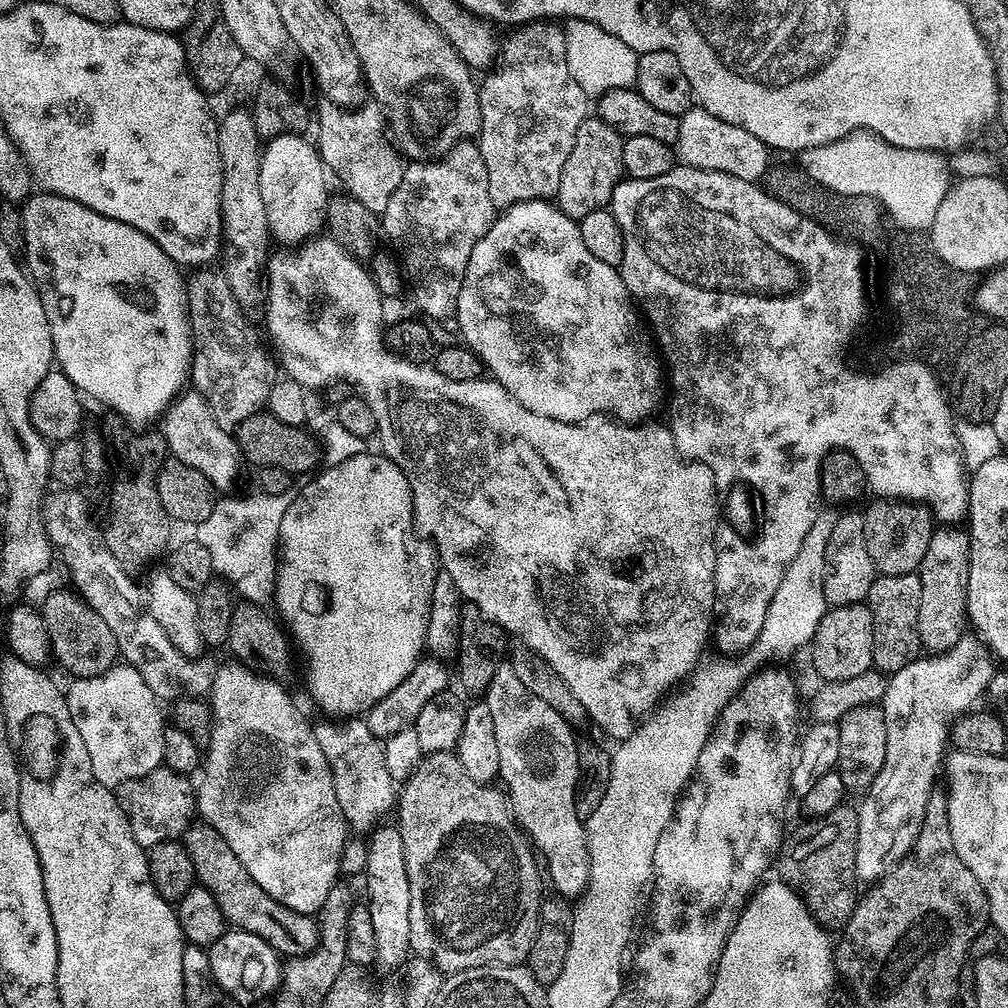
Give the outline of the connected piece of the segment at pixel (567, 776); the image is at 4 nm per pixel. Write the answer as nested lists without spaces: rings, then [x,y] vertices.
[[[502,662],[494,670],[482,700],[490,706],[494,738],[498,742],[499,779],[504,780],[503,787],[517,825],[542,857],[547,883],[549,880],[556,891],[553,893],[560,898],[583,896],[590,882],[590,850],[585,821],[580,820],[575,810],[579,770],[573,725],[548,702],[530,694],[508,662]]]

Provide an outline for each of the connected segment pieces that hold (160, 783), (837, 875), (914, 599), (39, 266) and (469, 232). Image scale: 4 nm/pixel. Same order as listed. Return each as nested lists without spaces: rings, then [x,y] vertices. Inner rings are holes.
[[[167,766],[150,770],[150,774],[142,774],[142,778],[134,778],[121,784],[118,799],[126,818],[130,822],[130,830],[134,838],[145,850],[154,847],[158,842],[166,842],[183,837],[184,832],[197,815],[196,788],[187,775],[176,772]]]
[[[851,803],[838,805],[830,814],[805,819],[796,829],[789,831],[778,848],[774,868],[780,871],[779,879],[800,895],[809,914],[825,930],[843,929],[854,914],[858,891],[856,883],[856,851],[858,850],[858,814]]]
[[[916,572],[877,575],[868,591],[867,605],[872,619],[872,668],[891,674],[902,670],[921,655],[922,645],[918,634],[918,598],[922,598],[922,582]]]
[[[33,191],[23,201],[21,220],[24,231],[22,260],[24,256],[23,263],[26,265],[26,271],[42,298],[42,306],[46,310],[46,318],[52,335],[54,360],[59,371],[64,372],[66,378],[70,378],[70,382],[74,382],[76,389],[85,397],[93,396],[98,403],[105,404],[108,410],[123,416],[125,421],[133,425],[144,426],[147,425],[144,424],[147,420],[152,420],[155,416],[157,419],[185,387],[192,367],[192,327],[188,321],[188,286],[181,265],[174,263],[149,236],[134,230],[134,226],[123,224],[114,218],[106,218],[82,206],[76,200],[60,196],[57,192]]]
[[[475,143],[458,144],[446,158],[435,162],[412,162],[405,167],[402,182],[398,182],[398,190],[390,194],[390,202],[382,213],[382,232],[383,235],[384,232],[388,235],[389,242],[393,244],[391,247],[398,253],[407,287],[408,284],[412,287],[412,296],[416,299],[417,306],[425,312],[425,317],[433,316],[436,320],[444,320],[455,313],[470,254],[478,238],[488,232],[493,219],[488,171]]]

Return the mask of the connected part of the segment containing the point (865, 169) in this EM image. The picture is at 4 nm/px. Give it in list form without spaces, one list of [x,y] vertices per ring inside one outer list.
[[[863,130],[852,132],[830,144],[811,148],[804,156],[804,162],[816,179],[840,188],[840,192],[867,194],[883,209],[891,223],[909,230],[931,229],[934,214],[938,214],[942,198],[946,198],[948,189],[954,183],[949,157],[945,153],[932,152],[928,148],[899,148],[887,144],[881,136]]]

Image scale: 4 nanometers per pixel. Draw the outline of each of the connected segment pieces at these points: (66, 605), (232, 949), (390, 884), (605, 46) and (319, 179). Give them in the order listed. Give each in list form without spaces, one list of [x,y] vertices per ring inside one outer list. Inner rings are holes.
[[[52,592],[38,611],[46,626],[51,659],[57,660],[69,672],[69,677],[94,678],[116,667],[121,659],[118,642],[114,634],[110,634],[110,626],[106,626],[84,600],[68,592]]]
[[[225,930],[222,938],[218,938],[218,942],[211,944],[206,951],[210,958],[210,970],[214,970],[218,986],[222,986],[222,990],[226,990],[226,994],[233,996],[242,1006],[255,1006],[279,989],[281,957],[267,942],[258,938],[258,934]]]
[[[395,823],[384,824],[371,829],[372,836],[367,837],[368,857],[364,872],[368,876],[368,897],[366,903],[370,910],[370,922],[374,926],[374,943],[378,946],[377,961],[390,968],[399,960],[405,961],[410,954],[410,878],[406,874],[406,850],[402,850],[402,834]]]
[[[569,19],[564,28],[566,34],[566,62],[570,66],[570,74],[574,74],[574,82],[582,86],[589,98],[605,96],[610,90],[631,88],[636,83],[639,55],[626,42],[614,38],[614,34],[606,34],[602,26],[585,20]]]
[[[283,132],[263,145],[258,170],[258,187],[266,206],[268,230],[273,237],[300,236],[308,238],[325,227],[324,211],[330,189],[324,160],[319,147],[307,135]]]

